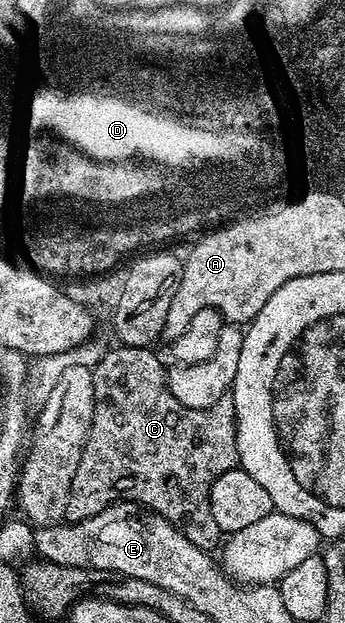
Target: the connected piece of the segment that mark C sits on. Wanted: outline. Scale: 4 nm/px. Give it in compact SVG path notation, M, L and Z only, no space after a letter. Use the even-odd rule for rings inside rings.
M116 346L107 349L103 358L93 368L94 419L83 446L82 457L74 472L69 499L66 502L64 519L70 524L79 524L94 518L101 510L115 502L131 502L149 506L153 515L166 519L174 528L209 552L222 542L222 532L210 512L210 488L222 472L230 472L240 465L238 440L236 439L236 409L230 396L218 400L205 410L186 408L178 404L168 387L166 366L153 353L142 346Z

